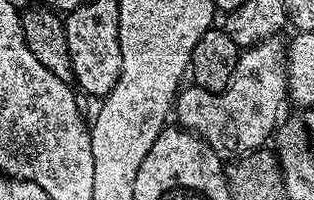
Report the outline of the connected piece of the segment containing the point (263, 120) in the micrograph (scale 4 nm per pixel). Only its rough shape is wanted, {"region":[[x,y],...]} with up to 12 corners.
{"region":[[287,46],[237,55],[219,94],[186,85],[176,121],[222,156],[262,149],[287,102]]}

